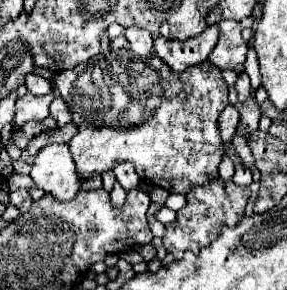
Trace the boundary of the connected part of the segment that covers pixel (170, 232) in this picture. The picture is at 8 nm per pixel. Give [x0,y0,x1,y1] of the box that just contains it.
[163,178,251,260]

